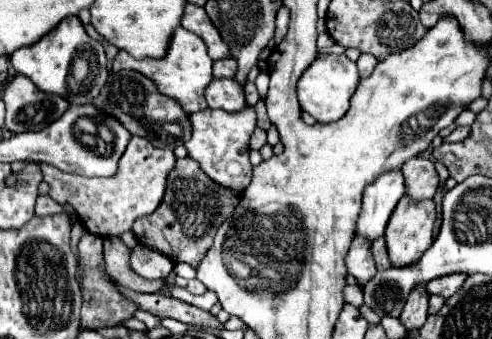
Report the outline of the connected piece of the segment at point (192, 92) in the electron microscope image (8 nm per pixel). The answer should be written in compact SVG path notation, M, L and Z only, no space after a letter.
M179 27L179 31L175 31L175 39L171 39L171 47L163 59L137 61L131 55L127 55L125 51L119 51L119 55L113 61L113 71L129 69L129 71L143 73L157 85L159 93L179 101L185 113L195 113L195 111L201 111L207 107L205 89L213 79L211 67L213 67L213 59L207 55L207 45L203 43L203 39L197 37L195 33L185 31L183 27Z

